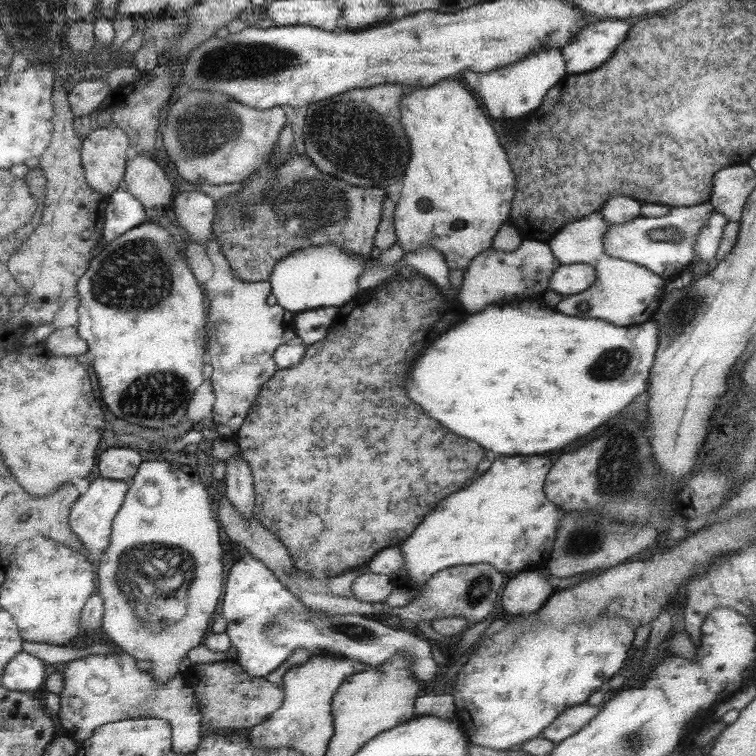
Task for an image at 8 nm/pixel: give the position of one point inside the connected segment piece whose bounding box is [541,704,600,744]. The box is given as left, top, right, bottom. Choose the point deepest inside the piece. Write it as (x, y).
(572, 720)

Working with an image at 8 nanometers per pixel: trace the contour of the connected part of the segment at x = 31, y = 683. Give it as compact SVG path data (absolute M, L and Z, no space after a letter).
M21 651L7 665L2 684L19 692L37 690L45 680L45 666L38 657Z

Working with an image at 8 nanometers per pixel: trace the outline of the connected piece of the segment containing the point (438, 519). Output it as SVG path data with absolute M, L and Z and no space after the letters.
M499 456L469 488L440 500L409 540L399 544L409 586L423 588L436 573L450 567L485 563L499 572L521 570L549 558L561 510L543 496L543 480L551 466L547 458Z

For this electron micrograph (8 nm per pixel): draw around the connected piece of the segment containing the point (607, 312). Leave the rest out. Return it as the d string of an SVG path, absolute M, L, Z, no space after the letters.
M592 212L581 220L575 220L575 223L559 229L548 242L550 251L564 265L587 263L593 265L596 270L596 280L591 287L575 296L567 296L555 308L569 316L596 318L611 324L623 324L623 327L647 322L664 297L667 282L642 265L608 255L604 251L604 234L608 224L599 212Z

